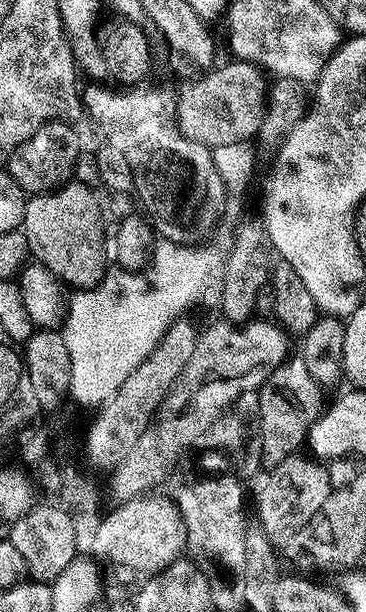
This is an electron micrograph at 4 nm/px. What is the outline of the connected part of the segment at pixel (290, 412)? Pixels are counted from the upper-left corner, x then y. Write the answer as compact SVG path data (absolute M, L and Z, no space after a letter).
M299 356L286 357L279 368L275 368L275 372L271 372L271 376L267 376L267 380L261 385L259 391L259 412L257 419L260 421L259 433L261 435L261 466L272 468L283 464L283 460L290 456L296 455L297 445L304 443L309 435L309 429L313 423L321 417L323 413L323 402L321 406L321 394L323 387L315 380L315 376L311 376L311 372L307 372L307 364L303 364L303 360Z

